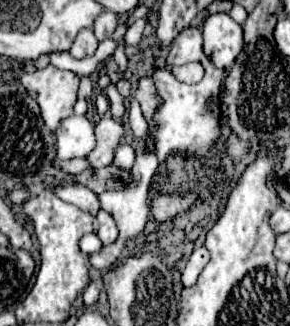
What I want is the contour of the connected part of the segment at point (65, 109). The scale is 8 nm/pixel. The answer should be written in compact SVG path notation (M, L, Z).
M49 65L35 73L21 73L21 85L27 91L37 93L41 117L49 131L55 131L61 119L73 115L79 87L79 75L75 75L73 71L61 71Z

